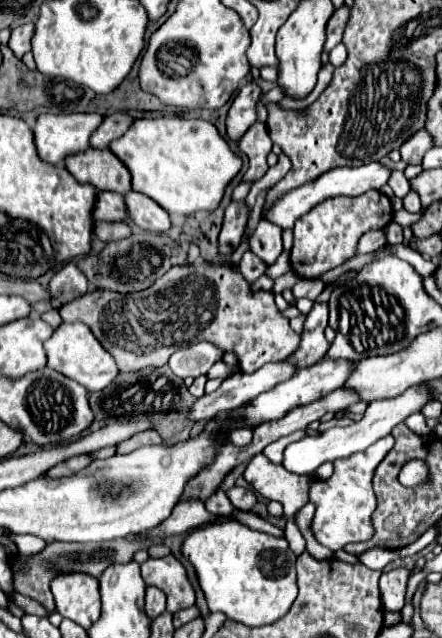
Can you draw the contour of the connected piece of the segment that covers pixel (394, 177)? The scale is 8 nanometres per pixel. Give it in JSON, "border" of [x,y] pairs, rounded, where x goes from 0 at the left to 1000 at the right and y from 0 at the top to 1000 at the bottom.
{"border":[[[889,265],[885,268],[885,281],[880,281],[880,293],[889,296],[889,303],[898,306],[898,309],[916,309],[921,303],[925,303],[925,284],[921,284],[921,277],[912,274],[912,268],[898,268],[898,265]]]}

